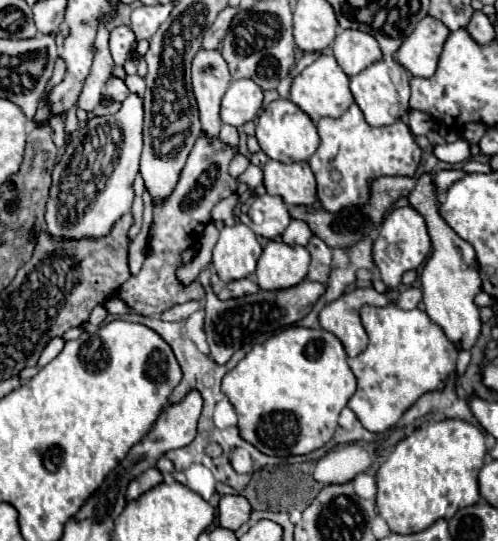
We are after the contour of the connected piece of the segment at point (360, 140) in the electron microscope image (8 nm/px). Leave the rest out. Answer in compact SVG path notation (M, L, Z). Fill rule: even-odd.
M353 104L341 118L321 118L317 122L321 146L317 152L309 158L309 166L317 178L317 196L327 212L339 212L349 206L363 206L369 202L371 196L371 184L381 176L413 176L419 160L421 160L421 148L415 144L415 138L409 130L409 126L401 120L397 120L391 126L373 128L365 122L363 112L357 104Z

